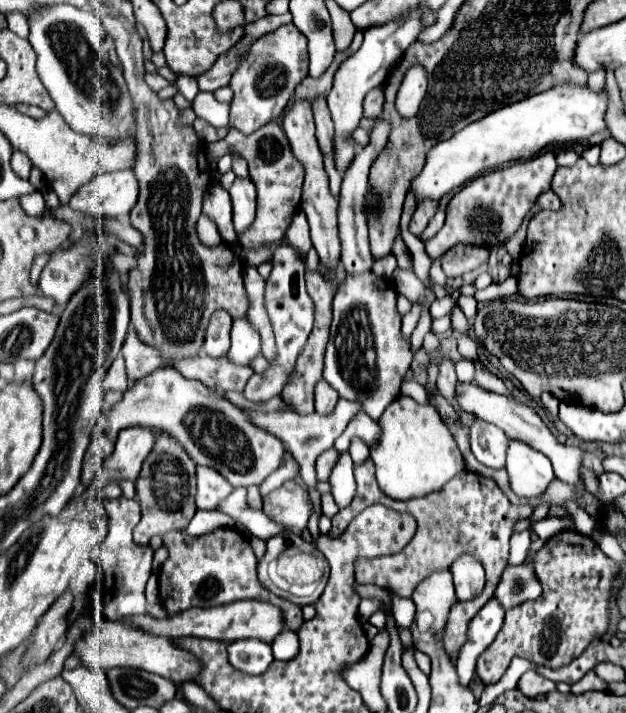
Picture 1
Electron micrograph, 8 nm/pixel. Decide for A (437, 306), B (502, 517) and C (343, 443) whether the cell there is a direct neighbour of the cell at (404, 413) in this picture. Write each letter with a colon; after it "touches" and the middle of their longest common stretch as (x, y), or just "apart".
A: apart
B: touches (410, 498)
C: touches (381, 433)

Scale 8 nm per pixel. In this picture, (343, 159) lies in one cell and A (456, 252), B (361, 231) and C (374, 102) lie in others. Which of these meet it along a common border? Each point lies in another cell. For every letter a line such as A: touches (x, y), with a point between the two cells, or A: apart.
A: apart
B: touches (351, 161)
C: touches (366, 94)

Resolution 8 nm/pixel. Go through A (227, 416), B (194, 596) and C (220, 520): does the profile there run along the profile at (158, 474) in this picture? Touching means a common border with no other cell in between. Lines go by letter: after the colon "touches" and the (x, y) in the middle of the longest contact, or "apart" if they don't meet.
A: touches (180, 444)
B: touches (173, 530)
C: touches (190, 520)

